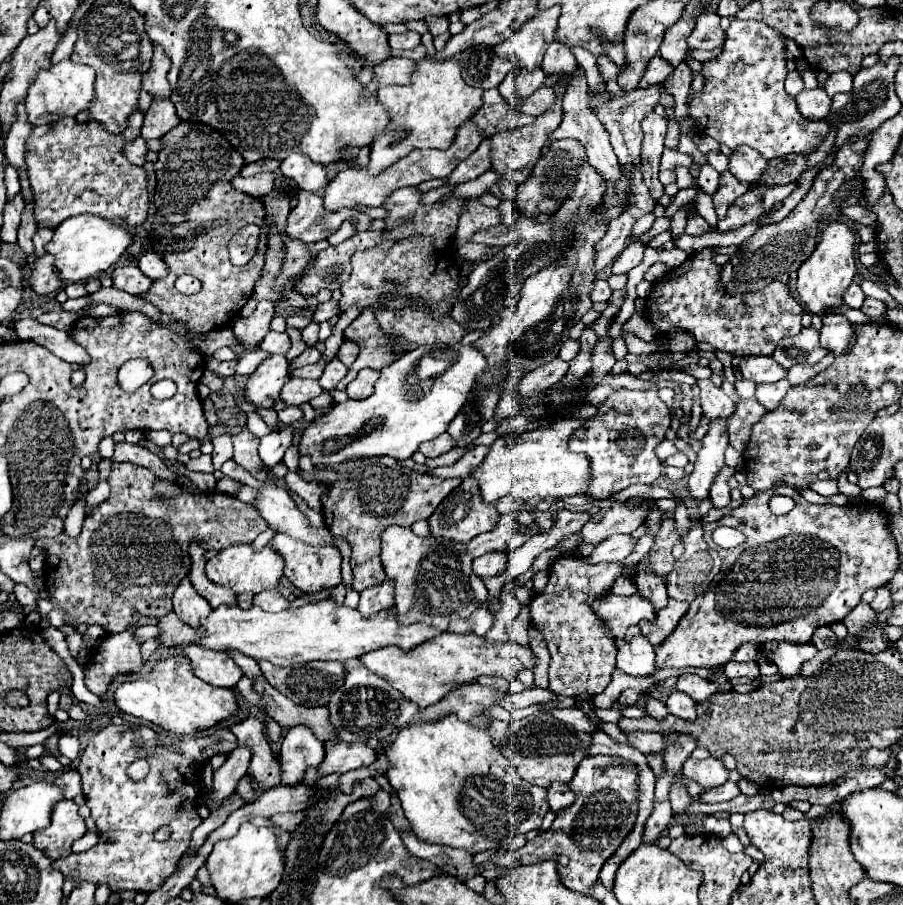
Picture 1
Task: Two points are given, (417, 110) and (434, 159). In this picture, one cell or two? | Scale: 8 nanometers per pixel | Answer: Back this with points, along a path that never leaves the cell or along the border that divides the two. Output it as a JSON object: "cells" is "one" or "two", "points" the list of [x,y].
{"cells":"two","points":[[366,167],[369,175],[377,176],[414,150],[447,150],[454,143],[458,128],[464,125],[464,122],[472,119]]}

